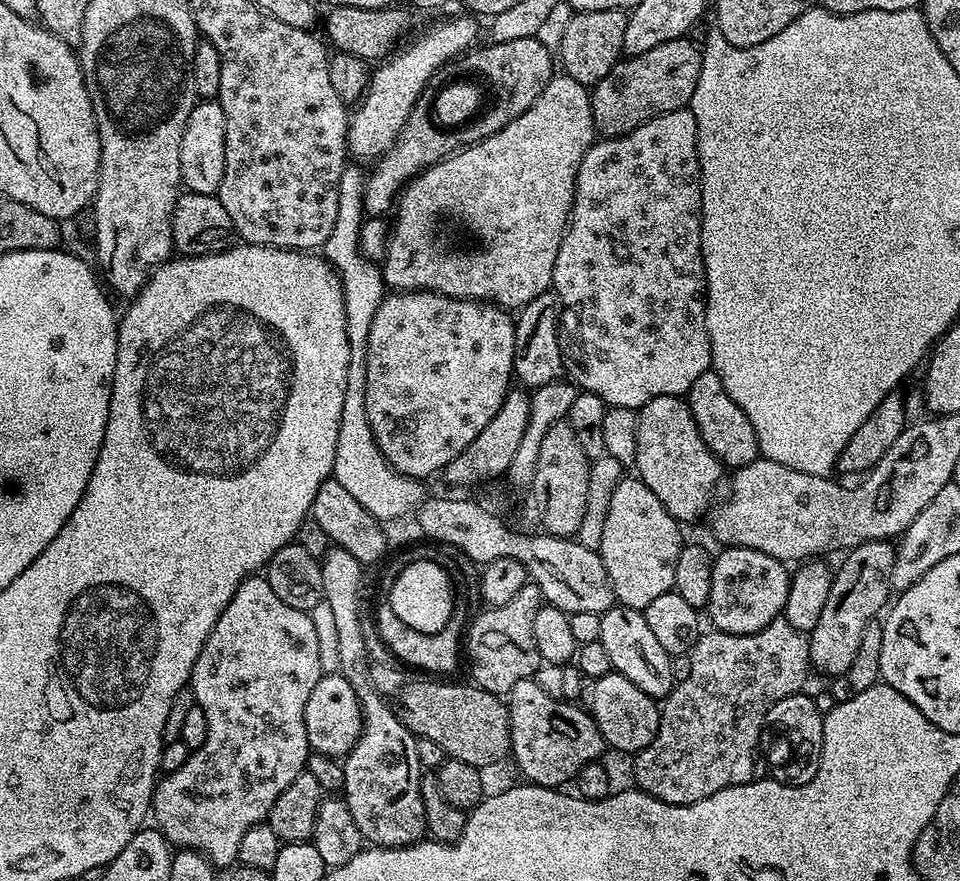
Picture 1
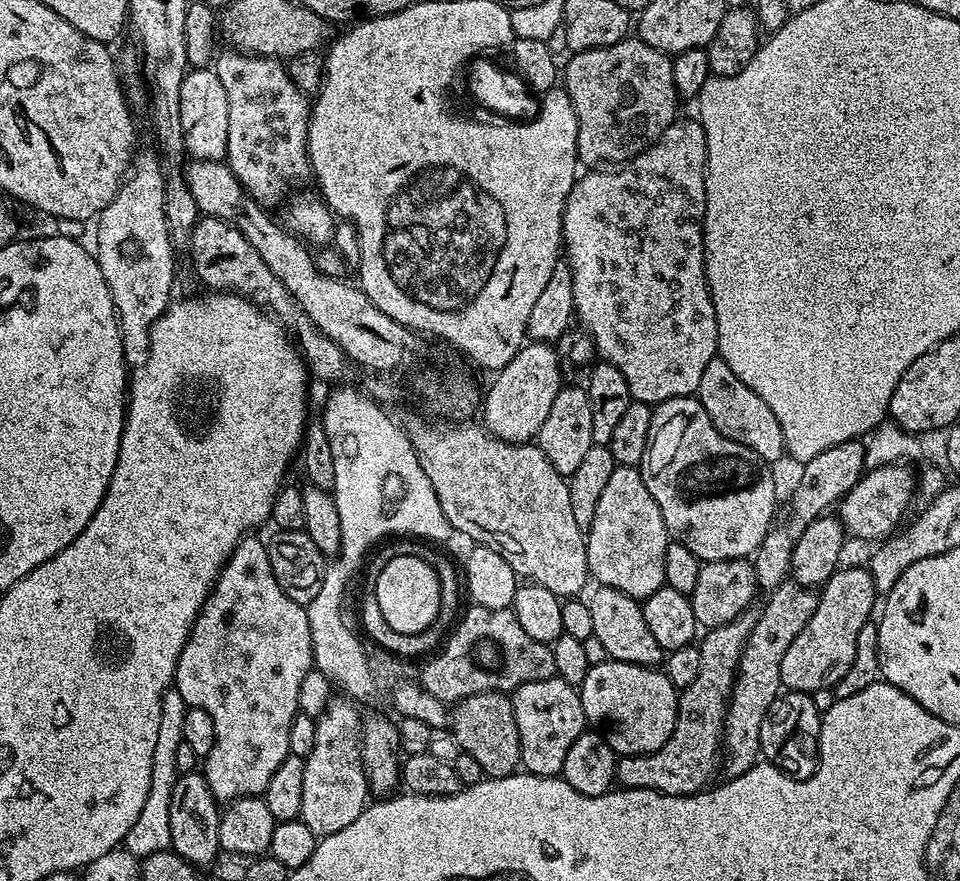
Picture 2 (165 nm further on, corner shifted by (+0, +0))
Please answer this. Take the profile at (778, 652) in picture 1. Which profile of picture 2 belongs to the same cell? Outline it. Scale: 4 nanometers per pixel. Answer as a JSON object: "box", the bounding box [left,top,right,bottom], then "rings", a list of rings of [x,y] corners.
{"box":[722,578,817,778],"rings":[[[789,578],[777,586],[776,591],[767,597],[768,605],[759,609],[756,625],[744,647],[740,659],[740,671],[736,674],[736,681],[732,687],[732,696],[728,699],[728,712],[724,716],[724,739],[722,741],[722,772],[725,777],[731,778],[746,774],[758,763],[760,756],[760,741],[756,739],[756,732],[762,734],[762,718],[766,718],[766,710],[770,710],[770,702],[779,696],[782,691],[780,679],[782,678],[782,658],[786,650],[790,650],[790,642],[802,634],[806,622],[816,609],[817,593],[810,588],[803,588],[801,584]]]}

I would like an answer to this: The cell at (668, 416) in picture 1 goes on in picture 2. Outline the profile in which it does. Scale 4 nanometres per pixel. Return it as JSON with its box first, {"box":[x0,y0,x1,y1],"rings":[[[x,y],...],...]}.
{"box":[638,395,777,562],"rings":[[[695,395],[663,400],[652,408],[650,438],[646,438],[646,454],[638,467],[646,490],[662,510],[669,537],[686,546],[701,562],[751,557],[777,519],[776,480],[768,469],[771,467],[754,450],[730,442],[719,432]]]}

